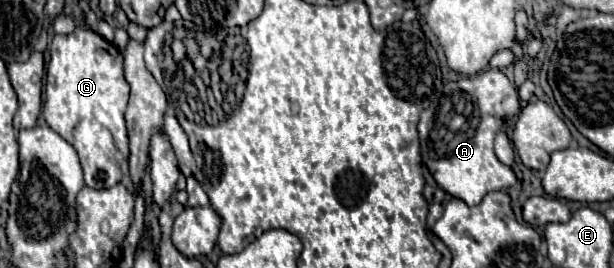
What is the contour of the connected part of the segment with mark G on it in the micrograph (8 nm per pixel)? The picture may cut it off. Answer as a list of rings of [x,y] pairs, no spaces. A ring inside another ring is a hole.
[[[76,27],[70,35],[54,35],[46,71],[44,119],[78,153],[84,183],[92,189],[108,189],[128,171],[126,105],[130,85],[122,71],[122,53],[98,33]]]

